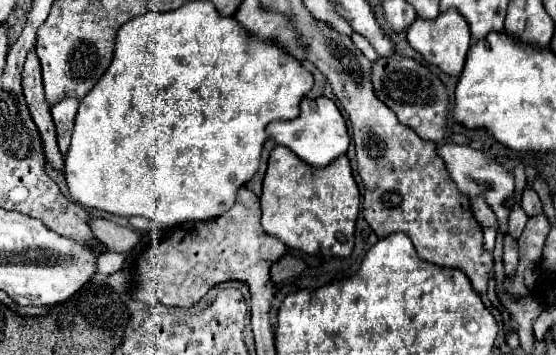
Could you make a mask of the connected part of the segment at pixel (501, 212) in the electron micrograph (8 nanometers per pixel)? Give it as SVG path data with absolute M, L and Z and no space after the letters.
M444 144L438 148L438 156L442 156L442 160L446 162L446 170L450 174L450 178L456 182L456 186L462 190L462 194L474 198L474 196L484 196L488 200L488 204L492 206L498 222L500 222L500 232L504 234L506 242L510 242L510 236L508 236L508 216L510 216L510 210L504 206L504 200L508 196L514 194L514 174L510 174L502 164L494 162L494 160L488 160L482 150L474 150L470 146L464 146L464 144Z

